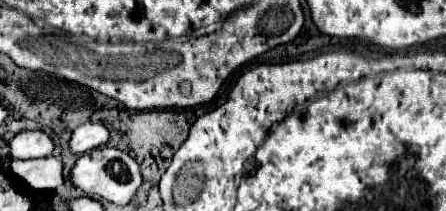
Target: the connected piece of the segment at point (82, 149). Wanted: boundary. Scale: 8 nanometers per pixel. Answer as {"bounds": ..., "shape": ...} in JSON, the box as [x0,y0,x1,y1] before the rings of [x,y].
{"bounds":[69,122,109,154],"shape":[[[85,122],[81,126],[77,126],[71,132],[69,138],[69,150],[73,154],[85,154],[93,148],[99,148],[101,144],[105,144],[109,140],[109,130],[103,124],[93,124],[93,122]]]}

